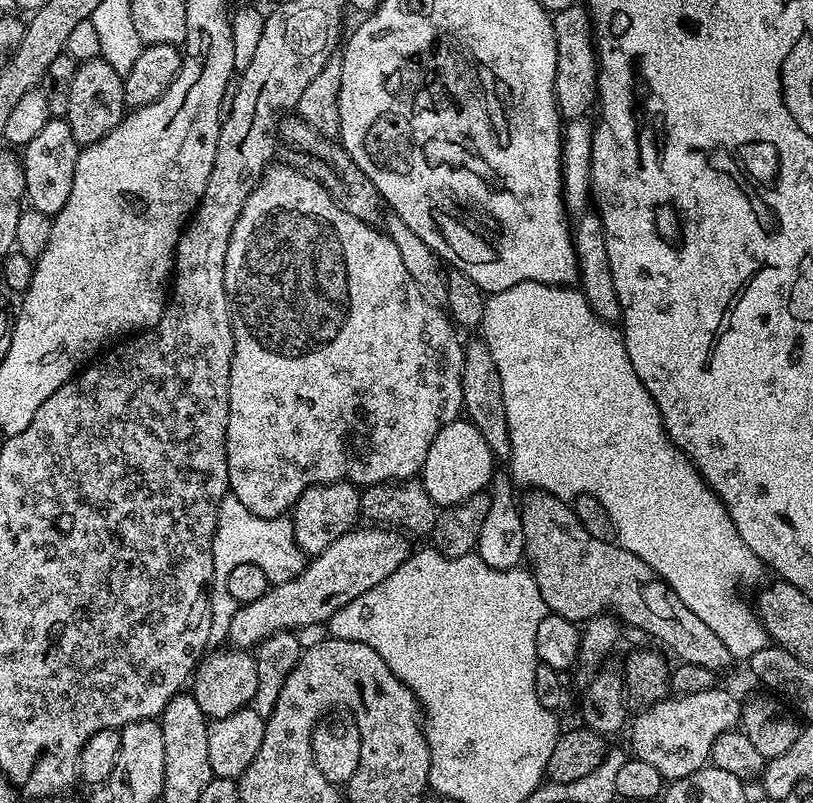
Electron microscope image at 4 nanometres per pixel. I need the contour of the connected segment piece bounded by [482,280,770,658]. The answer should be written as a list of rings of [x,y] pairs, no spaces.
[[[523,280],[506,290],[491,293],[485,299],[483,330],[482,339],[490,346],[490,354],[494,354],[494,366],[498,366],[498,374],[502,378],[502,398],[506,402],[506,422],[512,443],[512,459],[510,461],[512,480],[517,485],[528,484],[524,486],[532,490],[549,492],[561,498],[593,496],[598,502],[602,502],[602,506],[610,514],[616,527],[616,540],[620,547],[630,550],[635,556],[642,558],[642,562],[651,566],[659,574],[661,580],[670,585],[674,594],[678,594],[679,600],[684,605],[697,610],[724,608],[720,621],[715,621],[714,627],[717,632],[727,634],[729,637],[744,632],[744,641],[741,642],[740,648],[745,652],[745,657],[751,658],[758,650],[769,647],[770,637],[761,624],[759,615],[755,611],[744,613],[744,608],[740,605],[735,590],[732,589],[732,583],[742,579],[743,576],[748,580],[759,578],[760,571],[762,571],[760,560],[754,554],[754,550],[750,550],[750,546],[742,540],[742,534],[738,534],[732,521],[732,515],[728,513],[728,507],[721,502],[720,497],[704,481],[704,477],[693,466],[689,456],[669,438],[668,432],[664,429],[664,419],[660,417],[660,411],[654,398],[646,390],[646,386],[638,378],[638,374],[630,362],[621,329],[602,319],[586,302],[583,292],[575,287]]]

